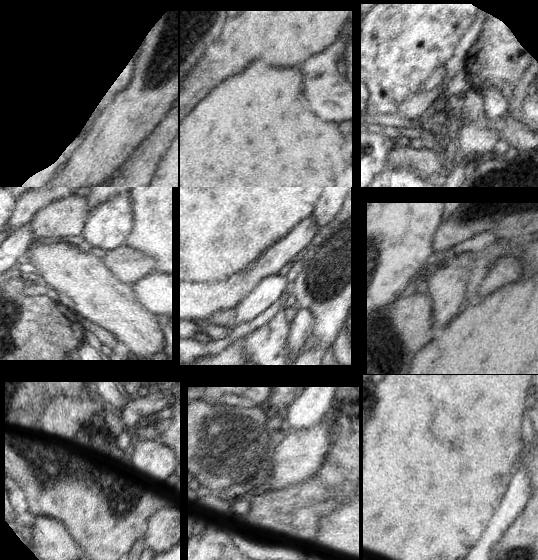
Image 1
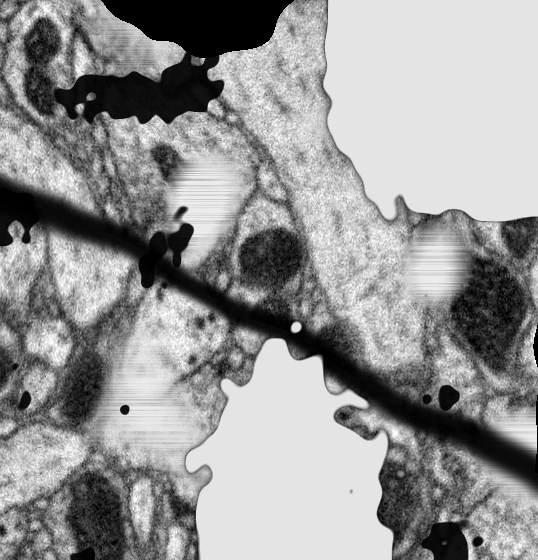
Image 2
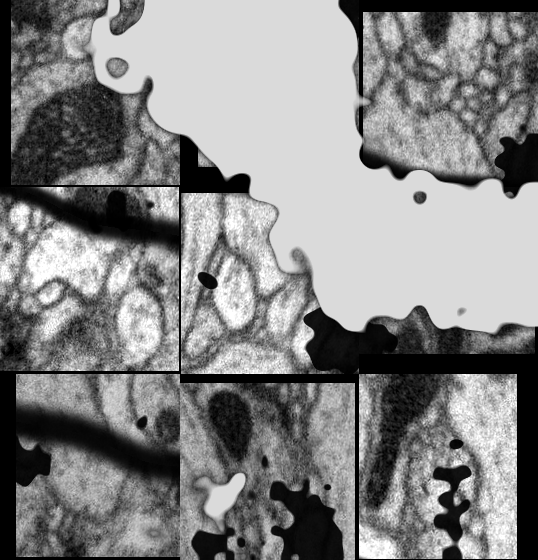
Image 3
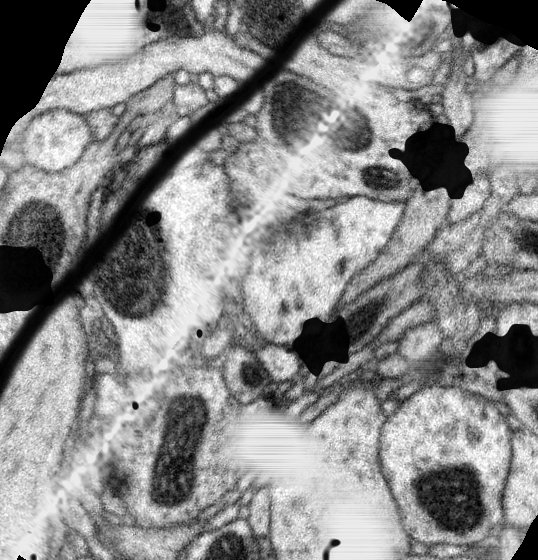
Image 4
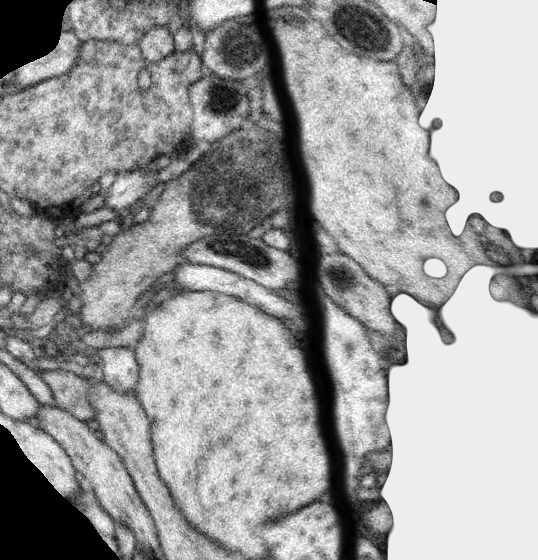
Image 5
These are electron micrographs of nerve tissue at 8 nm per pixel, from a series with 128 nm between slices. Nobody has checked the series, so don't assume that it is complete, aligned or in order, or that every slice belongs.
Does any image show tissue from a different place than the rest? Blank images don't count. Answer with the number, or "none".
none

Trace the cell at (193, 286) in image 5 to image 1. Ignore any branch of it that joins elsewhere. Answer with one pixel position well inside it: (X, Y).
(268, 291)

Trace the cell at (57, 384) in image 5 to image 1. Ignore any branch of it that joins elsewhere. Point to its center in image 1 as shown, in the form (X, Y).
(65, 219)

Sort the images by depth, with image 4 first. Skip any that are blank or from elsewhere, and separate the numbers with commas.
4, 2, 3, 1, 5

